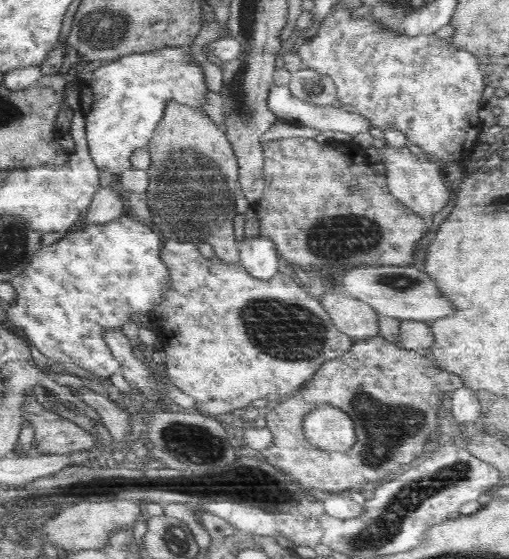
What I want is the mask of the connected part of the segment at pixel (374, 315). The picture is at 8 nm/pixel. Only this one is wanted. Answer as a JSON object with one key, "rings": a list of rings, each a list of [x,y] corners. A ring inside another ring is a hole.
{"rings":[[[325,292],[320,297],[332,324],[353,341],[374,338],[380,333],[378,312],[363,300],[342,294]]]}

